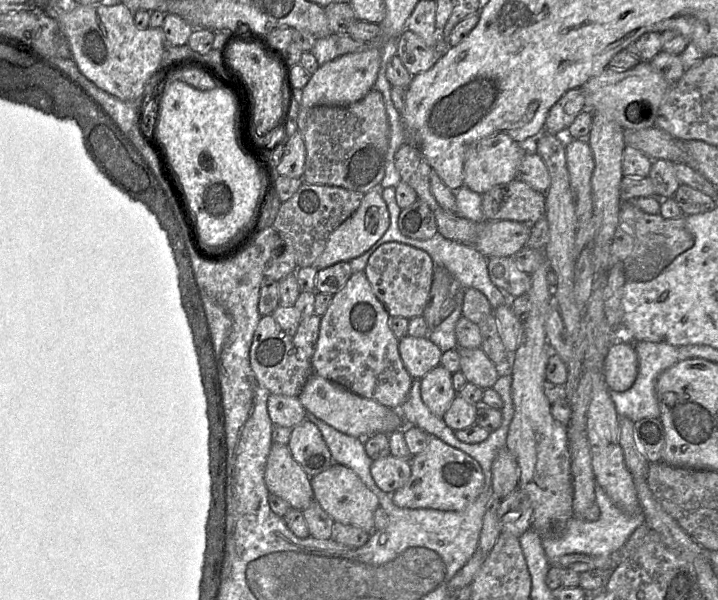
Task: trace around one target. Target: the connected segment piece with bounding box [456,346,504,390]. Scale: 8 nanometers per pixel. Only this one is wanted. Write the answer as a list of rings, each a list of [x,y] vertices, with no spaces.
[[[457,346],[460,371],[467,382],[484,389],[492,388],[504,369],[496,366],[481,348]]]

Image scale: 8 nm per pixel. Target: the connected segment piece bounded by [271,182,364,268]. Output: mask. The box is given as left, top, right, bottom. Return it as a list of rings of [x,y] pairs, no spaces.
[[[303,182],[290,199],[281,203],[271,227],[291,242],[298,268],[312,266],[324,251],[330,234],[358,209],[363,196],[338,186]]]

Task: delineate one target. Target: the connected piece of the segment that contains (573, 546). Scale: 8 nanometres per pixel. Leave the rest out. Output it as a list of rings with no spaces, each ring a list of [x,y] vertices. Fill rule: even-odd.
[[[595,480],[595,503],[598,505],[600,509],[600,517],[596,521],[587,521],[581,518],[571,518],[559,536],[544,536],[542,538],[542,545],[544,548],[545,556],[551,566],[553,560],[557,560],[559,557],[563,555],[573,554],[573,553],[581,553],[580,550],[583,550],[587,554],[596,555],[597,553],[600,556],[608,555],[616,550],[618,550],[630,537],[630,535],[635,531],[635,529],[640,526],[644,521],[644,515],[641,513],[637,513],[635,515],[629,515],[621,511],[608,497],[605,491],[596,484]]]

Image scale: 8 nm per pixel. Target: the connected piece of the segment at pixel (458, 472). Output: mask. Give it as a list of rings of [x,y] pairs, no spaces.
[[[433,435],[428,437],[427,447],[411,458],[410,465],[408,482],[391,496],[400,508],[461,511],[476,499],[484,485],[484,474],[474,458]]]

